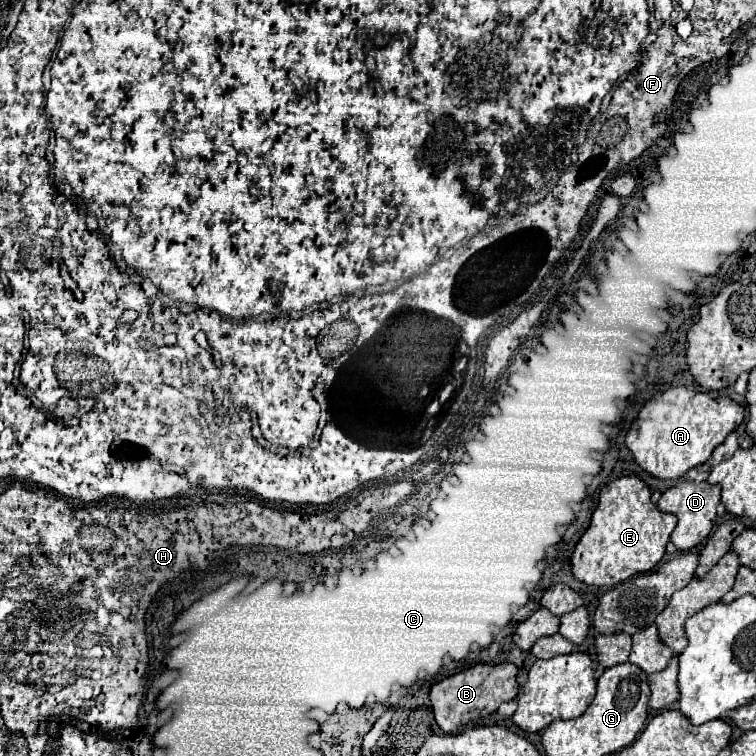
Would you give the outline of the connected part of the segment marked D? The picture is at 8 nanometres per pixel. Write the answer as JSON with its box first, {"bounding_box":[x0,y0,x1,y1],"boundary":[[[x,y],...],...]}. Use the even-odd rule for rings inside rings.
{"bounding_box":[658,480,720,550],"boundary":[[[682,480],[680,484],[668,488],[660,500],[658,500],[658,508],[662,512],[672,512],[678,516],[678,524],[670,536],[670,540],[674,542],[674,546],[678,550],[690,550],[694,546],[698,546],[714,528],[714,520],[716,520],[716,506],[720,502],[720,486],[718,484],[708,484],[708,482],[690,482],[690,480]]]}

